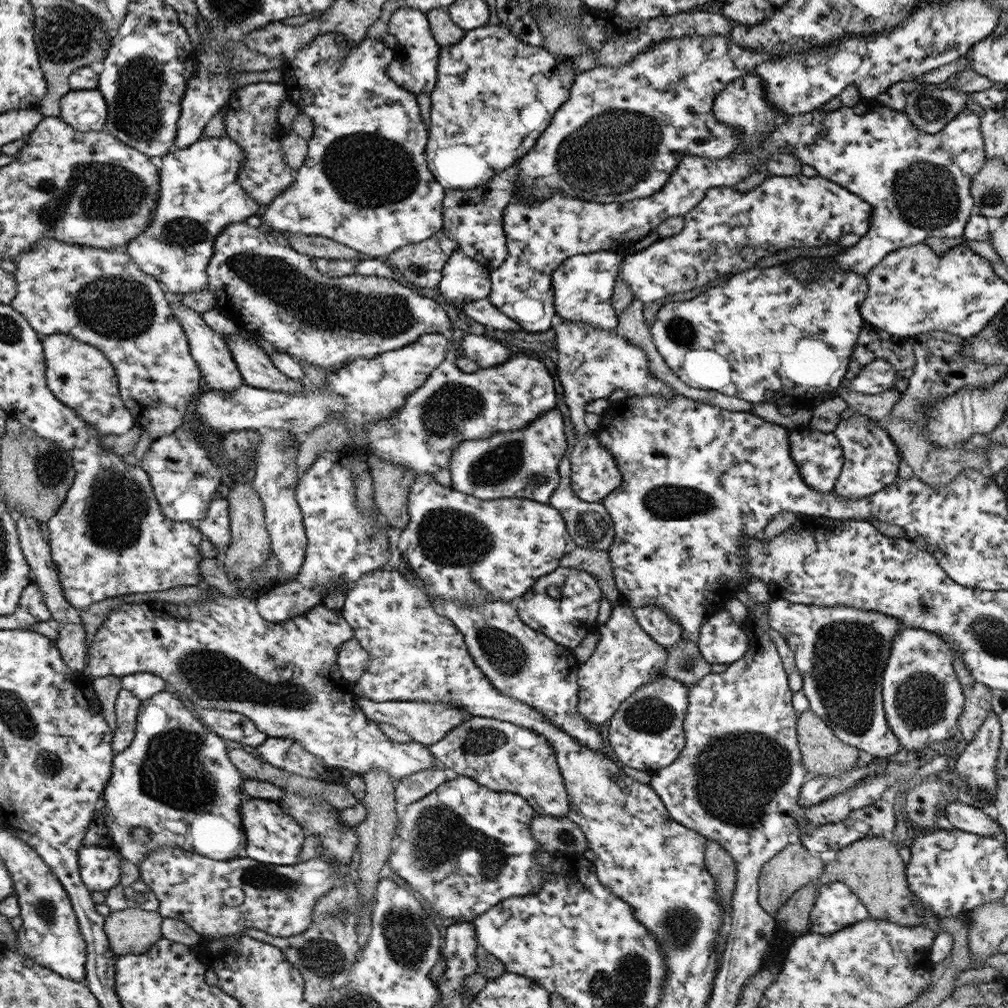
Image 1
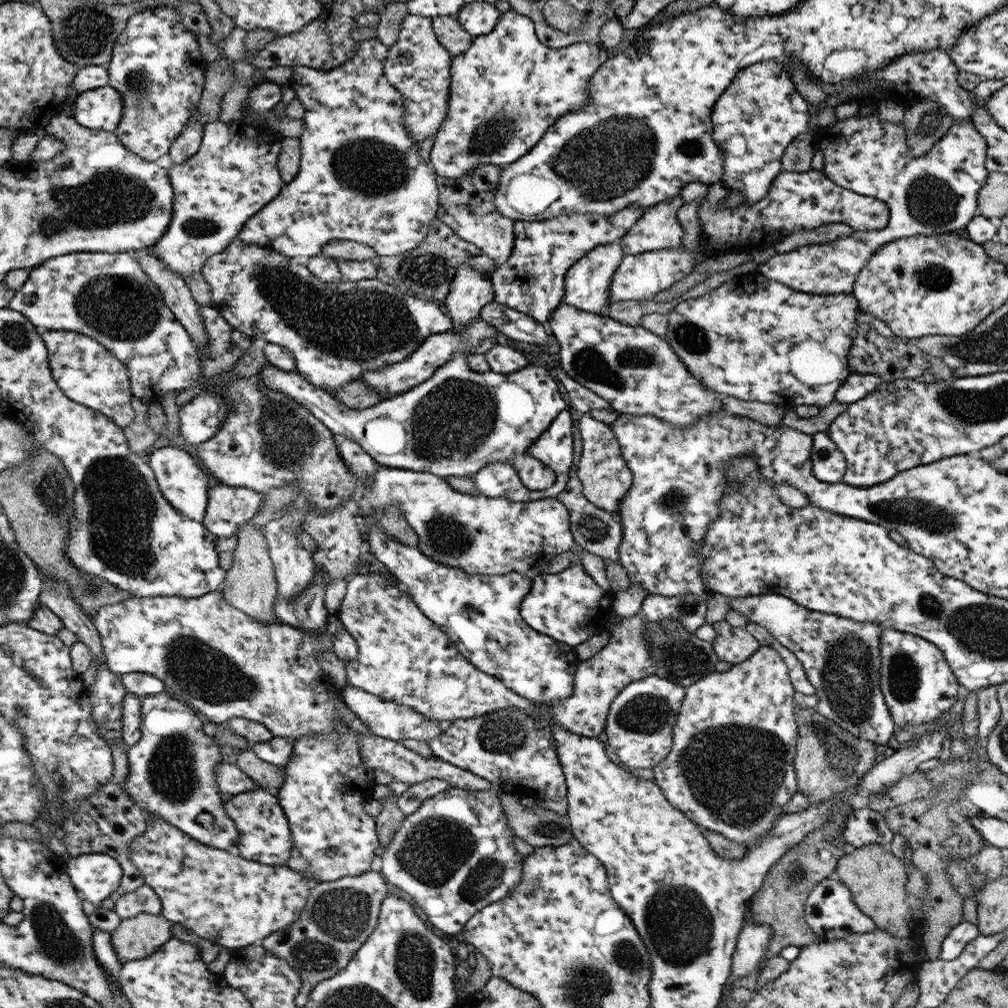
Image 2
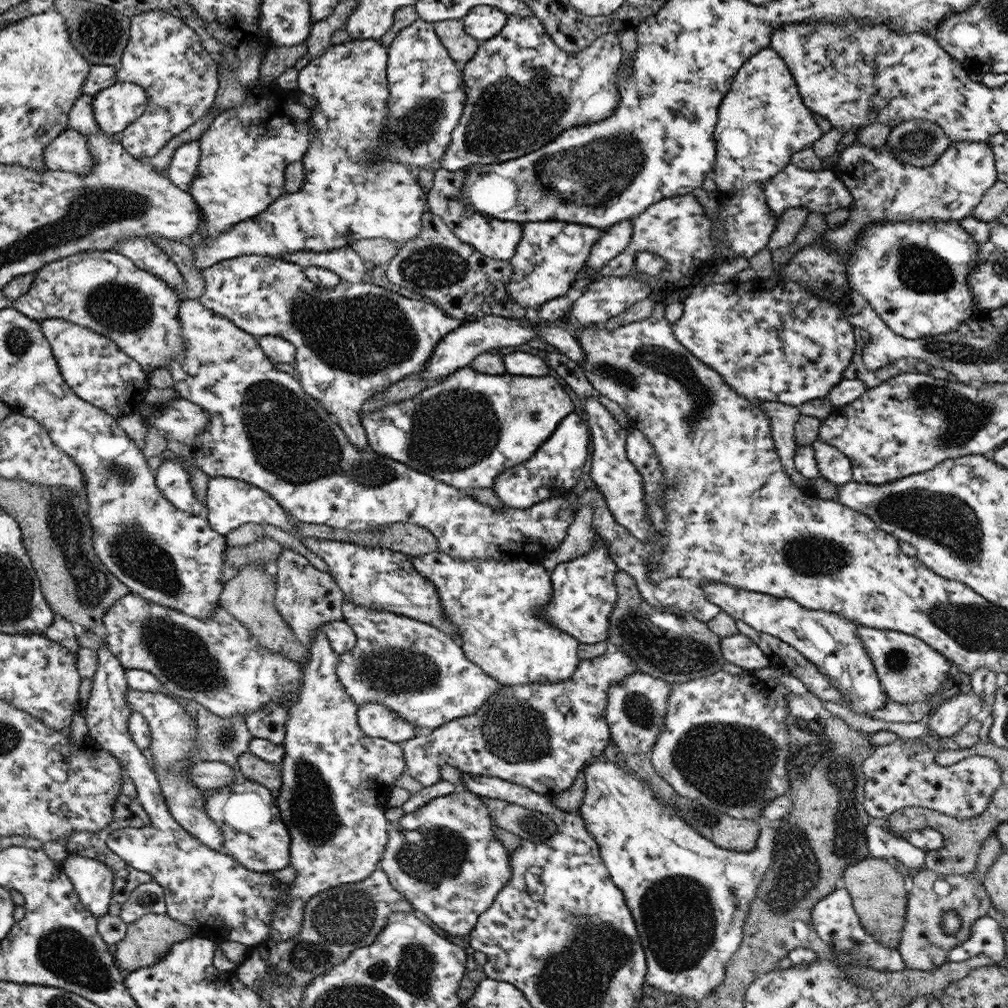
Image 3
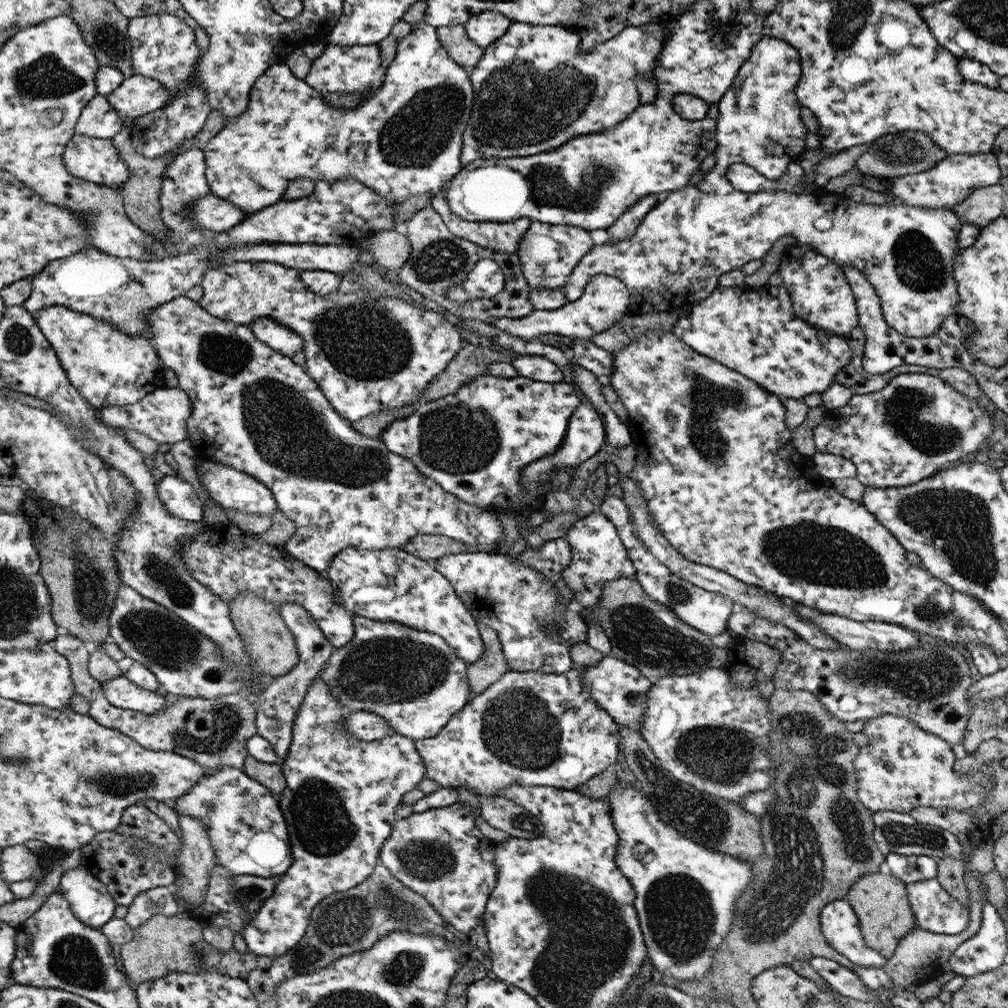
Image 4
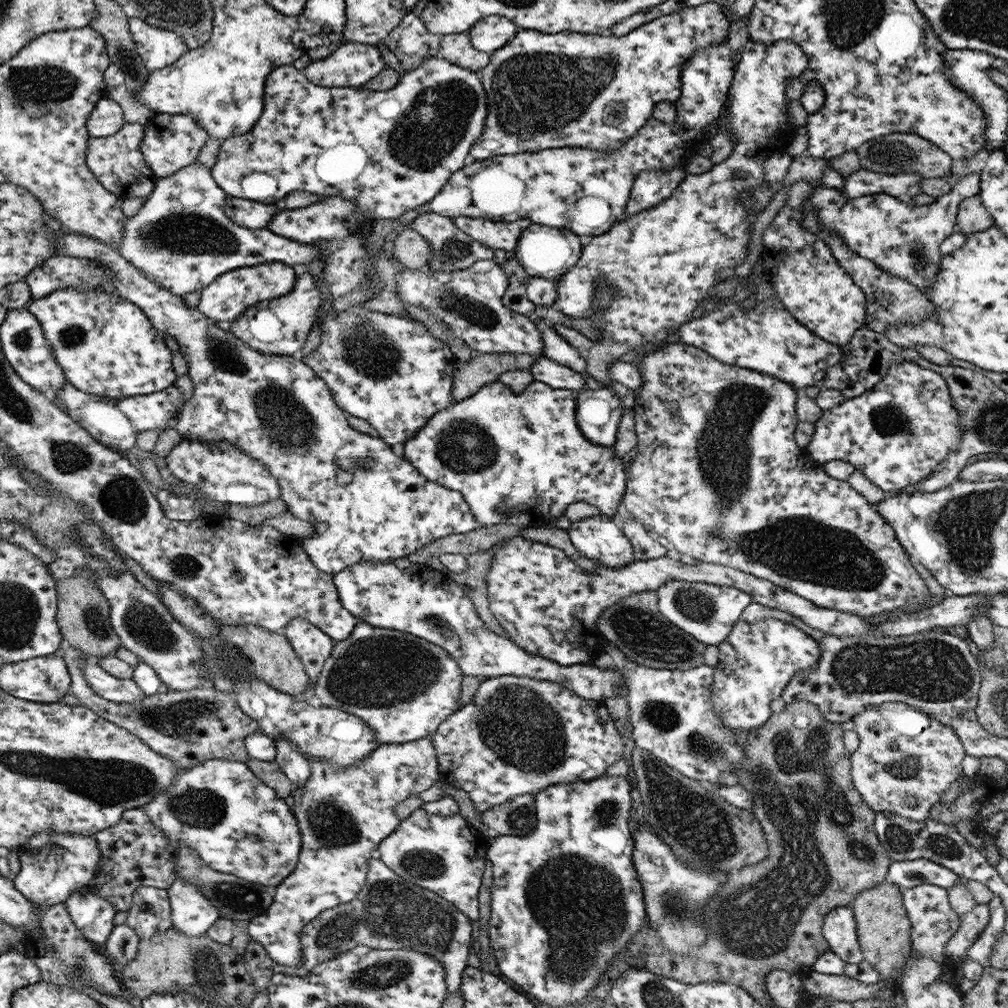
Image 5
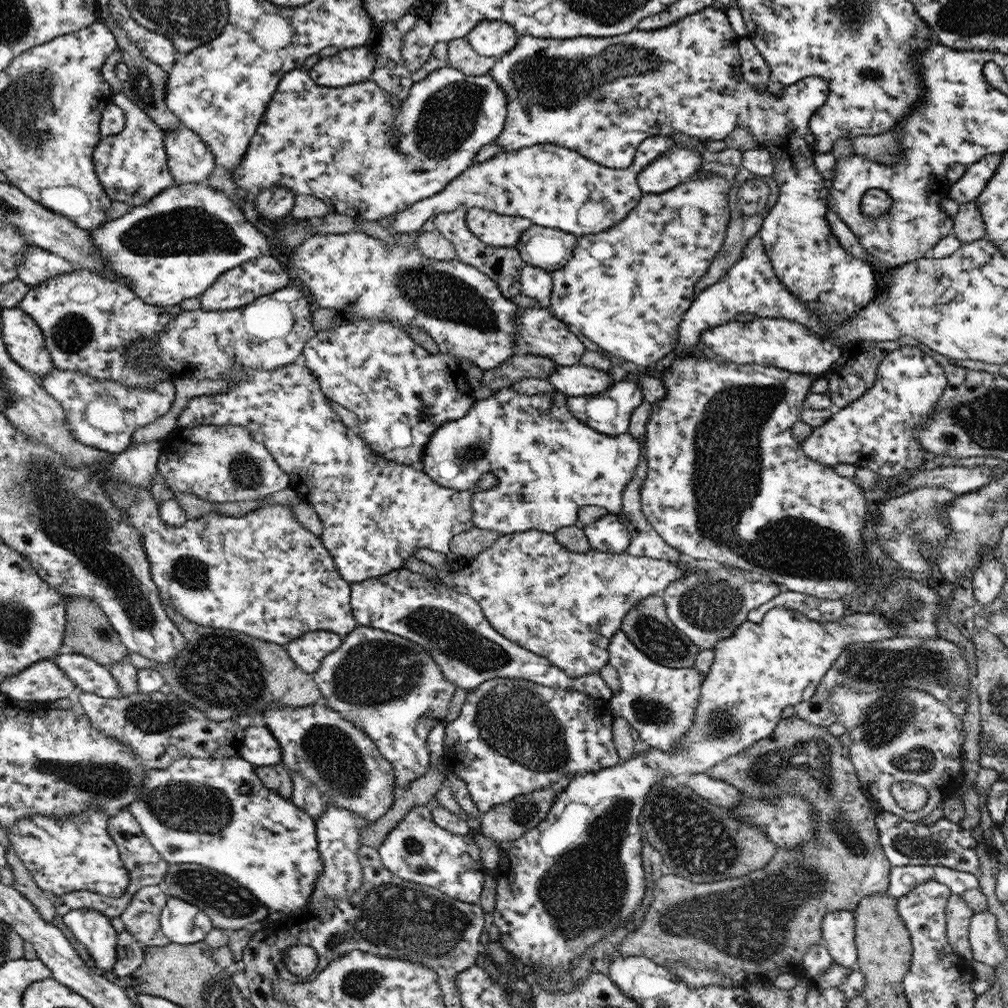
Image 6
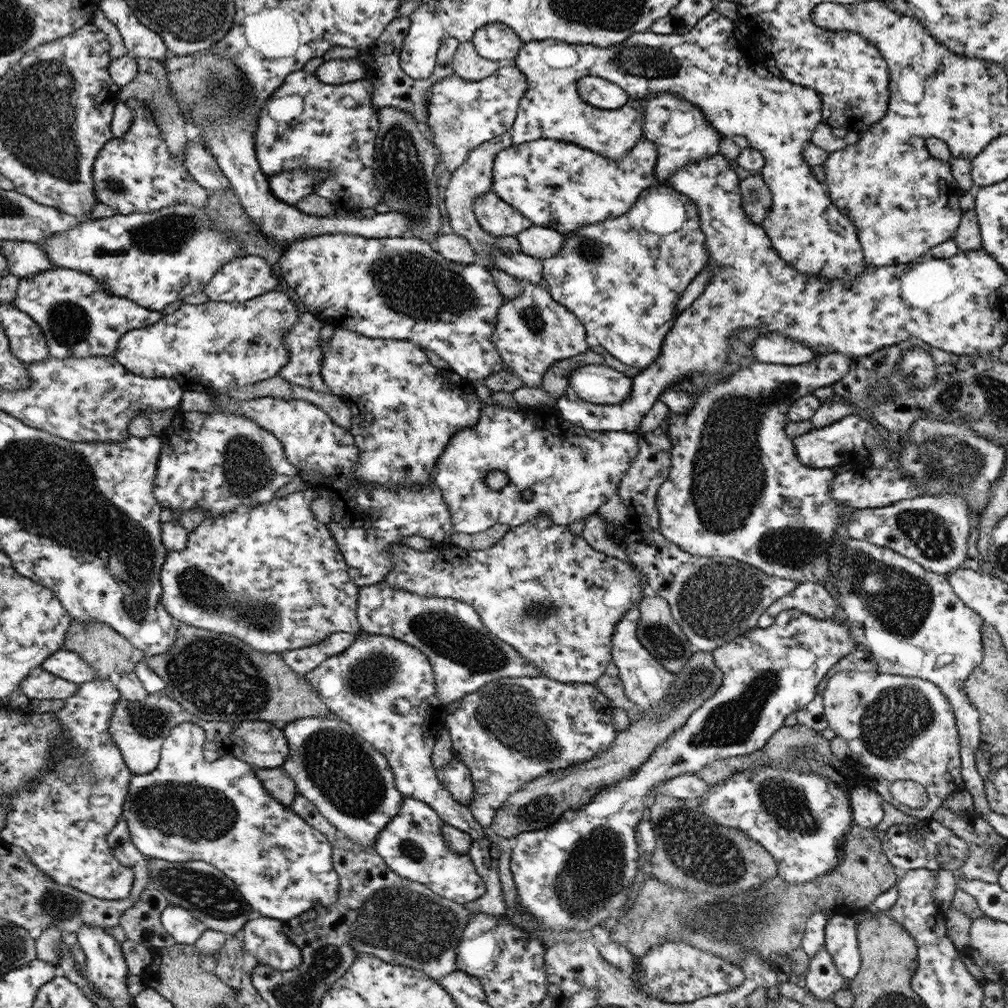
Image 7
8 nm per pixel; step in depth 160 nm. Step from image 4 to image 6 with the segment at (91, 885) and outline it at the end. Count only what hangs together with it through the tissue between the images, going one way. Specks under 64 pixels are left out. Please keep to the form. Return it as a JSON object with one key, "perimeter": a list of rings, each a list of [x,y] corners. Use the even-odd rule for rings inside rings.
{"perimeter":[[[81,908],[68,911],[63,916],[63,922],[74,933],[74,936],[78,937],[80,942],[88,948],[88,952],[91,952],[91,955],[96,959],[97,967],[103,973],[113,972],[118,934],[110,923],[111,919],[94,909]]]}

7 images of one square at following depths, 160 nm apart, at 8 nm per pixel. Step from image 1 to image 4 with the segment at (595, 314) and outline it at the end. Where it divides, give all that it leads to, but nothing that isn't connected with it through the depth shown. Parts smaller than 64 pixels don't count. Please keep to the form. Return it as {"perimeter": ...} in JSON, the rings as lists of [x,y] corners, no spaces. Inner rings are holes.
{"perimeter":[[[663,194],[648,195],[648,197],[640,199],[636,205],[632,205],[632,208],[620,216],[616,223],[606,229],[608,243],[620,243],[620,241],[632,237],[632,234],[635,234],[639,228],[639,224],[647,216],[647,212],[652,211],[652,208],[661,202],[663,196]]]}

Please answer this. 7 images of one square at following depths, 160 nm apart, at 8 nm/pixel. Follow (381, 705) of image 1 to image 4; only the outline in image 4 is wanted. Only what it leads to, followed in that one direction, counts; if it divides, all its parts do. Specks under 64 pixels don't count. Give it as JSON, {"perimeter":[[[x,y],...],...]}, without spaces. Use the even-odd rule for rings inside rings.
{"perimeter":[[[365,710],[350,712],[344,719],[344,730],[361,741],[382,742],[393,731],[382,716],[374,713]]]}

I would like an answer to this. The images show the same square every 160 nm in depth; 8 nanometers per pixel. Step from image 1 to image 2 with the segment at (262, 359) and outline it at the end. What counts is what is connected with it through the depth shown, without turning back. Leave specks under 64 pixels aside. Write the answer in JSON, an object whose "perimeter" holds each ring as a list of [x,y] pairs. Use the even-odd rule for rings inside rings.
{"perimeter":[[[460,265],[445,304],[452,317],[450,331],[461,332],[470,321],[480,318],[483,307],[494,300],[494,282],[472,265]],[[455,352],[450,361],[443,364],[428,380],[421,382],[419,386],[415,386],[412,390],[404,392],[403,394],[396,394],[386,400],[382,400],[382,402],[375,404],[370,408],[365,408],[364,410],[352,410],[351,408],[348,408],[345,404],[342,404],[338,399],[332,396],[330,392],[313,385],[297,372],[286,372],[269,364],[266,365],[258,375],[268,388],[277,390],[278,392],[293,398],[300,405],[304,405],[304,408],[307,408],[314,416],[319,417],[319,419],[331,429],[336,437],[345,437],[357,442],[362,447],[362,450],[364,450],[364,452],[366,452],[378,465],[413,470],[414,472],[434,473],[445,479],[447,476],[472,477],[487,464],[507,462],[512,464],[512,466],[518,470],[518,475],[522,478],[523,484],[529,489],[548,491],[550,488],[553,488],[556,478],[555,472],[548,469],[537,459],[530,457],[527,448],[551,426],[552,420],[556,419],[560,412],[566,409],[566,402],[562,400],[562,394],[560,394],[560,390],[558,390],[556,380],[548,374],[548,370],[544,370],[544,367],[534,366],[533,363],[528,363],[526,367],[521,368],[519,371],[508,374],[500,374],[492,372],[491,370],[488,372],[474,372],[467,365],[467,355],[468,354],[466,353]]]}

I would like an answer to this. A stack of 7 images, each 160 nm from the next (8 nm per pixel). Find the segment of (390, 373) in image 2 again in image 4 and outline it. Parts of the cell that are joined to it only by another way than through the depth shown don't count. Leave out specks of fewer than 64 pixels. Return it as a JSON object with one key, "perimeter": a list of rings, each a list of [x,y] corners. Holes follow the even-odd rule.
{"perimeter":[[[598,274],[593,276],[586,286],[583,295],[574,302],[567,302],[554,311],[534,310],[529,316],[518,319],[500,318],[490,320],[494,327],[509,332],[512,336],[526,339],[537,339],[542,334],[560,334],[562,336],[590,340],[599,332],[613,327],[629,313],[630,293],[615,276]]]}

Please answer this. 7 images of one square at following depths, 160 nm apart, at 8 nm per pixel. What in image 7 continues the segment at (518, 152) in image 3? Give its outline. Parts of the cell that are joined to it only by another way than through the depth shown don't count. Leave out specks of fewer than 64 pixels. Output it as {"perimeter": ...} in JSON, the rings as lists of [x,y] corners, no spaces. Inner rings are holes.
{"perimeter":[[[715,10],[710,11],[704,18],[701,18],[690,32],[686,34],[660,34],[650,30],[646,32],[635,32],[631,34],[623,43],[613,44],[608,48],[600,48],[598,45],[591,44],[568,44],[562,43],[559,40],[546,39],[539,40],[529,43],[524,43],[522,50],[515,56],[513,63],[520,72],[527,76],[528,88],[525,95],[522,98],[522,102],[519,104],[519,112],[516,115],[515,122],[511,126],[511,139],[513,145],[518,146],[524,142],[532,142],[540,139],[552,139],[552,140],[563,140],[564,142],[571,142],[572,144],[578,144],[580,148],[587,148],[600,156],[607,156],[612,160],[623,160],[625,156],[629,154],[637,146],[640,139],[644,138],[644,126],[645,126],[645,108],[643,107],[643,98],[647,98],[651,92],[671,92],[683,100],[691,102],[696,108],[699,108],[706,117],[706,120],[715,128],[716,132],[720,132],[724,137],[730,137],[733,135],[746,137],[749,147],[754,150],[760,151],[764,157],[765,163],[761,168],[761,178],[764,180],[768,190],[770,190],[772,200],[772,208],[770,214],[766,216],[766,219],[761,223],[763,229],[771,238],[772,245],[780,254],[780,258],[787,261],[792,268],[795,268],[800,274],[807,274],[807,276],[821,276],[821,278],[827,278],[828,280],[853,280],[857,276],[860,276],[867,267],[865,258],[862,253],[862,245],[858,241],[858,231],[854,226],[854,223],[848,219],[848,217],[842,215],[836,206],[832,203],[832,200],[828,197],[828,194],[824,192],[823,184],[818,182],[812,174],[811,165],[808,164],[806,156],[804,156],[804,150],[807,148],[808,143],[811,142],[810,138],[820,123],[822,123],[822,101],[821,94],[816,92],[815,89],[805,87],[801,84],[794,84],[790,80],[786,80],[782,76],[775,76],[770,74],[764,66],[760,66],[754,58],[752,58],[753,46],[748,46],[746,38],[740,34],[738,30],[738,23],[720,15]],[[585,76],[599,76],[617,84],[620,88],[623,88],[627,95],[630,97],[628,102],[623,107],[614,110],[602,109],[593,107],[588,104],[587,101],[581,96],[579,91],[580,79]]]}

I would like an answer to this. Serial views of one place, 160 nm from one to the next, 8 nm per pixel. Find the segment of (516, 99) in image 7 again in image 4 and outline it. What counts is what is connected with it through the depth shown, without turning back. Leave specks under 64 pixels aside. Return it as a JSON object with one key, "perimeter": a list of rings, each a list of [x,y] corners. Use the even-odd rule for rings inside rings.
{"perimeter":[[[418,23],[413,26],[411,35],[405,36],[396,44],[397,51],[394,60],[387,67],[387,76],[383,88],[376,90],[372,97],[363,99],[355,109],[340,109],[328,106],[322,100],[322,92],[318,92],[312,88],[306,80],[296,78],[292,71],[285,63],[278,63],[267,68],[267,71],[260,78],[256,80],[250,92],[250,103],[247,109],[235,119],[226,119],[222,130],[213,136],[204,145],[203,151],[206,153],[207,165],[207,180],[208,187],[210,187],[210,194],[213,196],[230,201],[236,205],[238,209],[242,209],[246,215],[262,211],[264,208],[271,207],[279,203],[283,199],[284,192],[290,186],[292,180],[296,178],[308,178],[312,182],[340,182],[340,180],[348,180],[354,178],[358,182],[362,182],[364,186],[374,190],[376,194],[380,194],[382,198],[386,198],[392,204],[403,203],[411,194],[423,195],[430,194],[436,196],[442,188],[446,188],[448,184],[460,173],[463,167],[459,154],[462,152],[462,134],[467,128],[467,122],[471,118],[472,107],[475,104],[475,91],[474,85],[471,83],[470,71],[464,66],[460,65],[450,54],[447,52],[438,35],[438,29],[431,24]]]}

